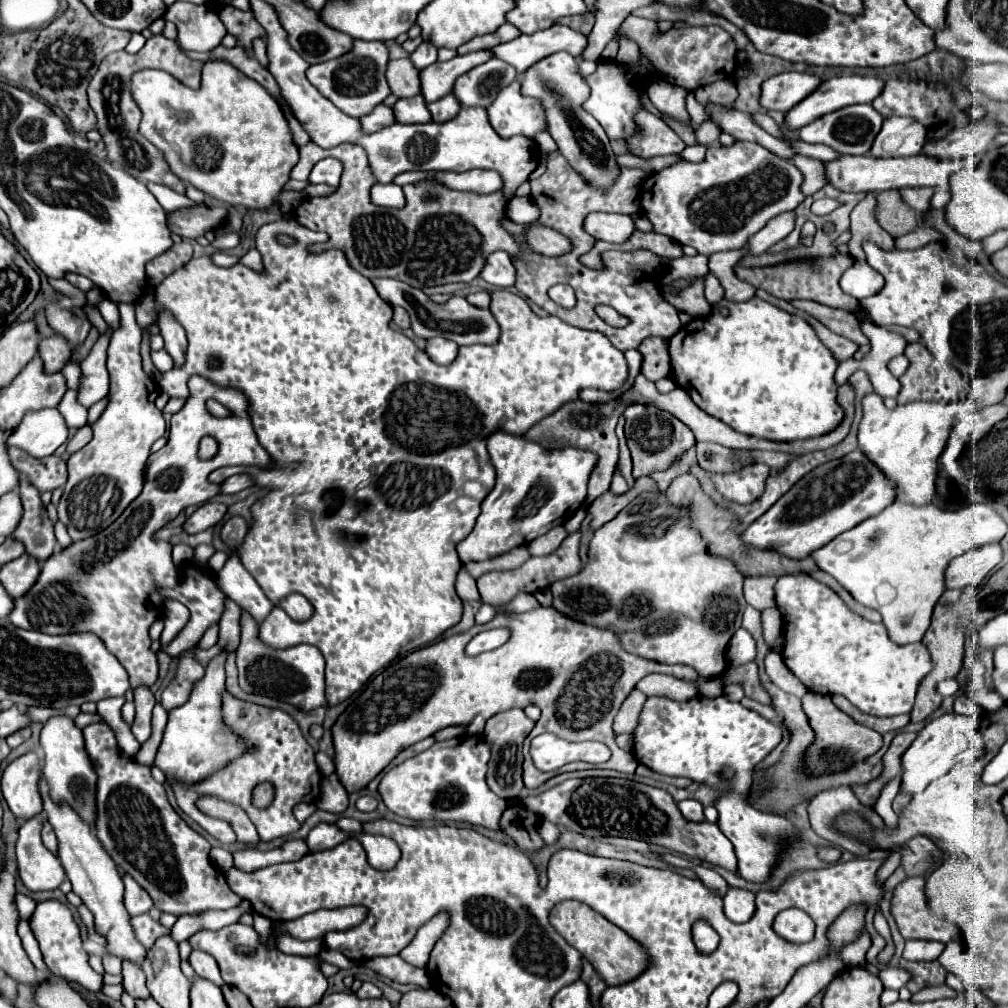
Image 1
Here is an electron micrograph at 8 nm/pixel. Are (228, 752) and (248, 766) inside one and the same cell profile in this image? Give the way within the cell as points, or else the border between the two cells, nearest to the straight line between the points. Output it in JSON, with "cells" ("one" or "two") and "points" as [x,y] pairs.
{"cells":"two","points":[[221,771],[241,759],[242,756],[247,755],[253,746]]}

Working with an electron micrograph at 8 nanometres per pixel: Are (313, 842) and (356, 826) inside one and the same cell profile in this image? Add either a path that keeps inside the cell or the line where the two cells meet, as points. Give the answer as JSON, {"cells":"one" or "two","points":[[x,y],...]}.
{"cells":"two","points":[[336,823],[336,826],[338,826],[340,830],[343,830],[348,834],[354,832],[359,833]]}

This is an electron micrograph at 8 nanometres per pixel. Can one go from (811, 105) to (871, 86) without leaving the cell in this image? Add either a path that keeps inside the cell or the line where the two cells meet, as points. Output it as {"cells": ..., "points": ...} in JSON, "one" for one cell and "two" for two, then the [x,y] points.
{"cells":"one","points":[[812,103]]}

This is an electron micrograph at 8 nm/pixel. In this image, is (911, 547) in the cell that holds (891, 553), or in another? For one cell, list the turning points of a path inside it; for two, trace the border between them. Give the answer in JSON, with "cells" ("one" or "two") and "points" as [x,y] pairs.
{"cells":"one","points":[[901,548]]}

